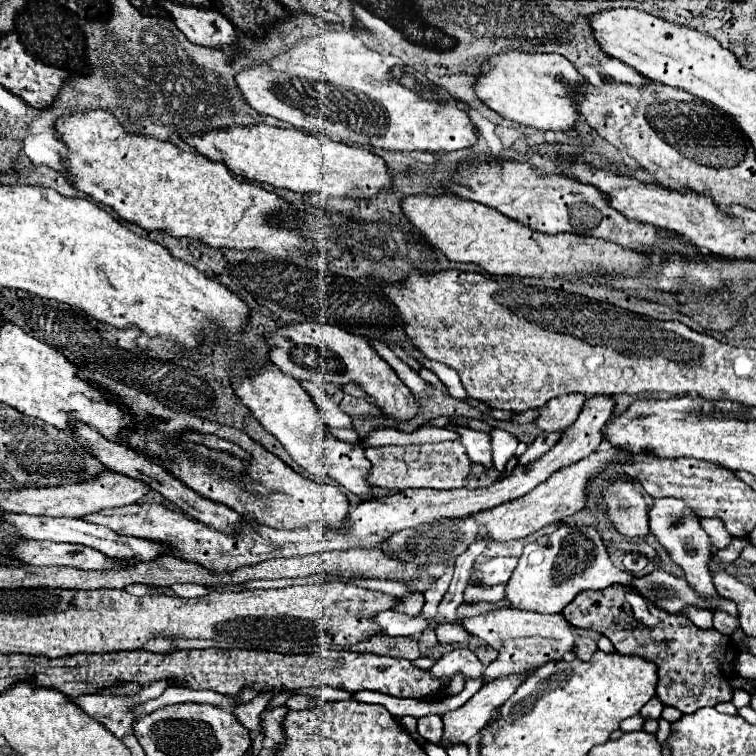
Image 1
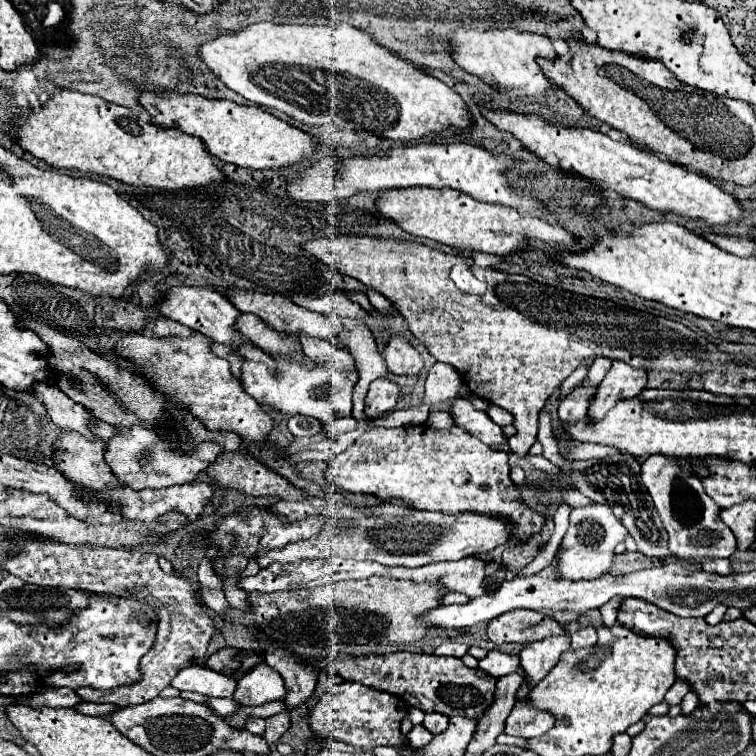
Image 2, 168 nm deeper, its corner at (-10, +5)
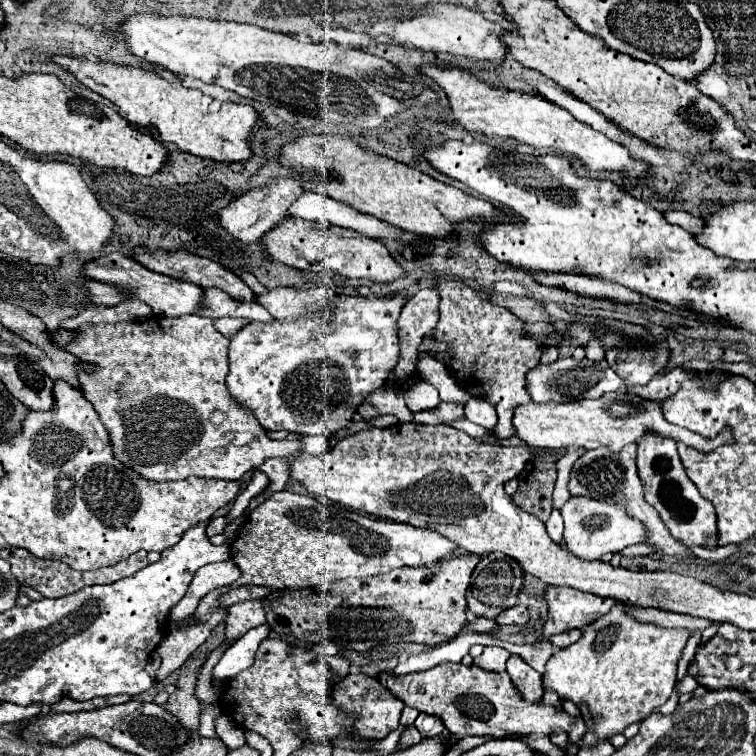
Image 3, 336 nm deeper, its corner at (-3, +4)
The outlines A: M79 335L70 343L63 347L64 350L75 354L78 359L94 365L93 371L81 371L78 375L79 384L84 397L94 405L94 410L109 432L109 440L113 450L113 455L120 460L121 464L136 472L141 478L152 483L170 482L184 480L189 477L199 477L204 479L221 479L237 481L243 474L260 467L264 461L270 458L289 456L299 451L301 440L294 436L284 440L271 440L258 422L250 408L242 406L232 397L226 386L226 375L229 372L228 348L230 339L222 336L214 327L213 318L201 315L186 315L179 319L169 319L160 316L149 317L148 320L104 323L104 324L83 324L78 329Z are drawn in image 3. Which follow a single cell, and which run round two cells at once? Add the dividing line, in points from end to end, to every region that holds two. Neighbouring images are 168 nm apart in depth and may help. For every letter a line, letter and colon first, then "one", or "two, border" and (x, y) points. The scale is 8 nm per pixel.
A: one

